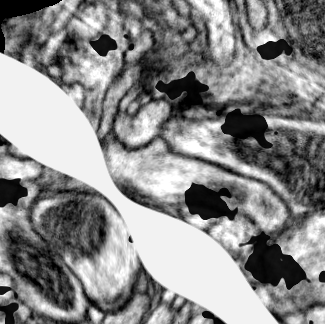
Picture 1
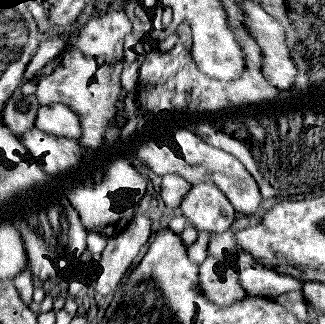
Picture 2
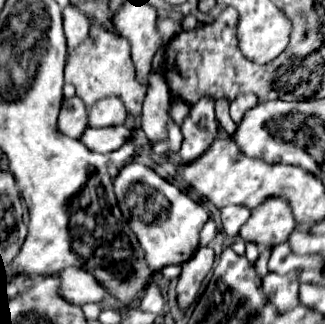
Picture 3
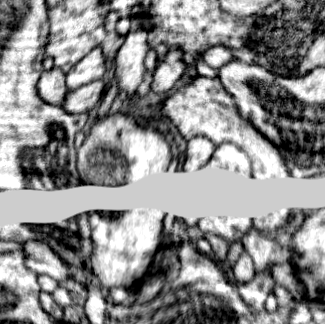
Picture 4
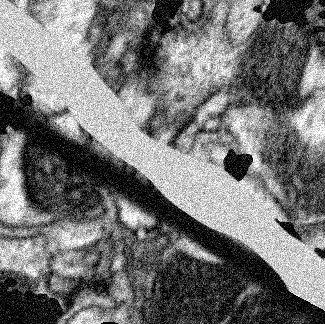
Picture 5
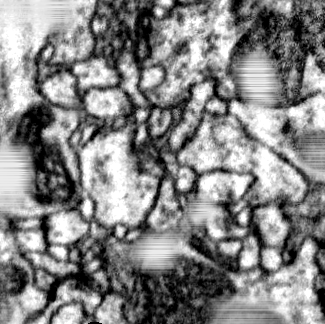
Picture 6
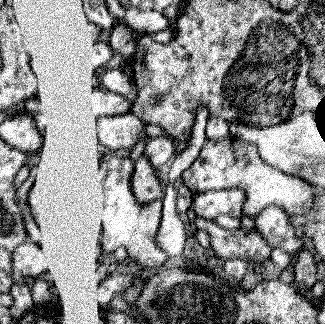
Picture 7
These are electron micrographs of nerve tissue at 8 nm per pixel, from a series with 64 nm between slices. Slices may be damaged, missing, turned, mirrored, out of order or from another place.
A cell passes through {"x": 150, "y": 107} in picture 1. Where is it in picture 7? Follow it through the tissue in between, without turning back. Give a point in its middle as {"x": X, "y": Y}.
{"x": 159, "y": 150}

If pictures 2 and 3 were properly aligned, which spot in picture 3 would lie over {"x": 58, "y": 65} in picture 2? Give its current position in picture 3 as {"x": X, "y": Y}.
{"x": 88, "y": 56}

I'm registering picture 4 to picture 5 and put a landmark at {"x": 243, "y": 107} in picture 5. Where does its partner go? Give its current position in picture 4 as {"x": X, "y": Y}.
{"x": 243, "y": 67}

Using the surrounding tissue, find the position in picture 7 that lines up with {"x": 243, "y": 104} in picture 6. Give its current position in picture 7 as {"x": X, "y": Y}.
{"x": 239, "y": 121}

